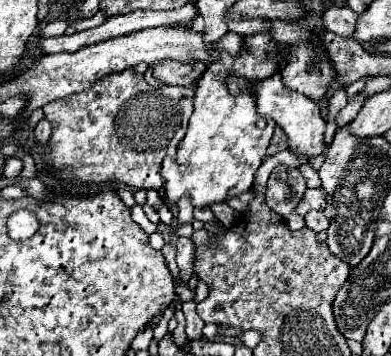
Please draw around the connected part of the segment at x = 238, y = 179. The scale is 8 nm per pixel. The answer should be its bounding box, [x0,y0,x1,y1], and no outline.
[162,28,280,208]

